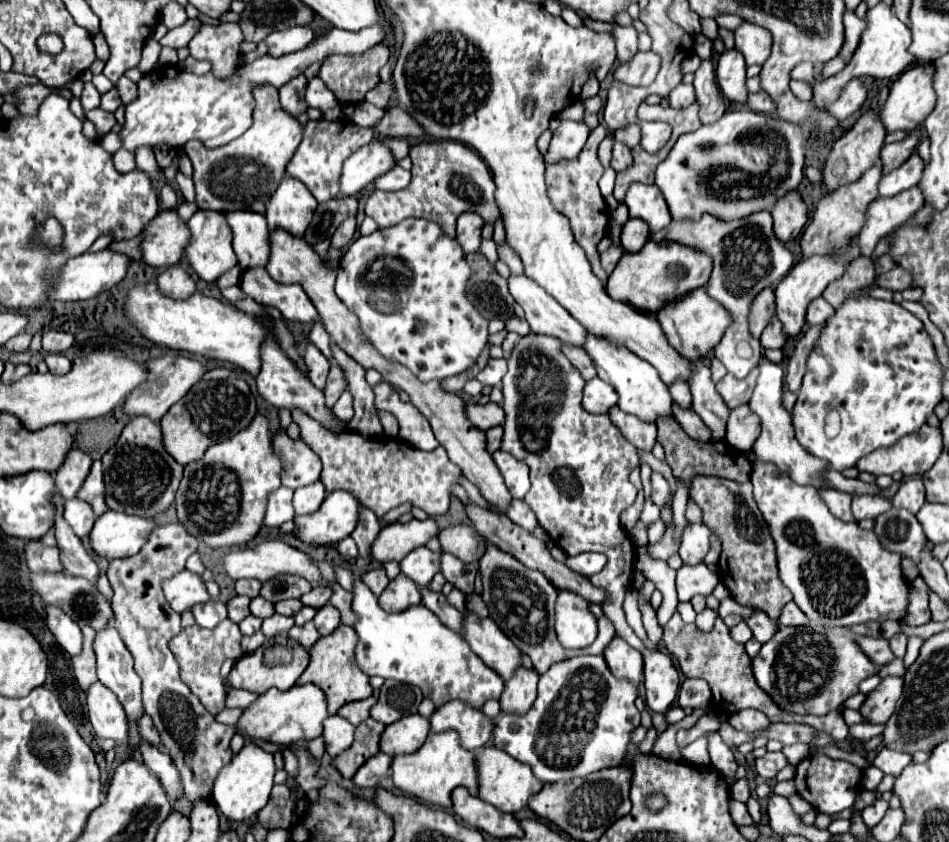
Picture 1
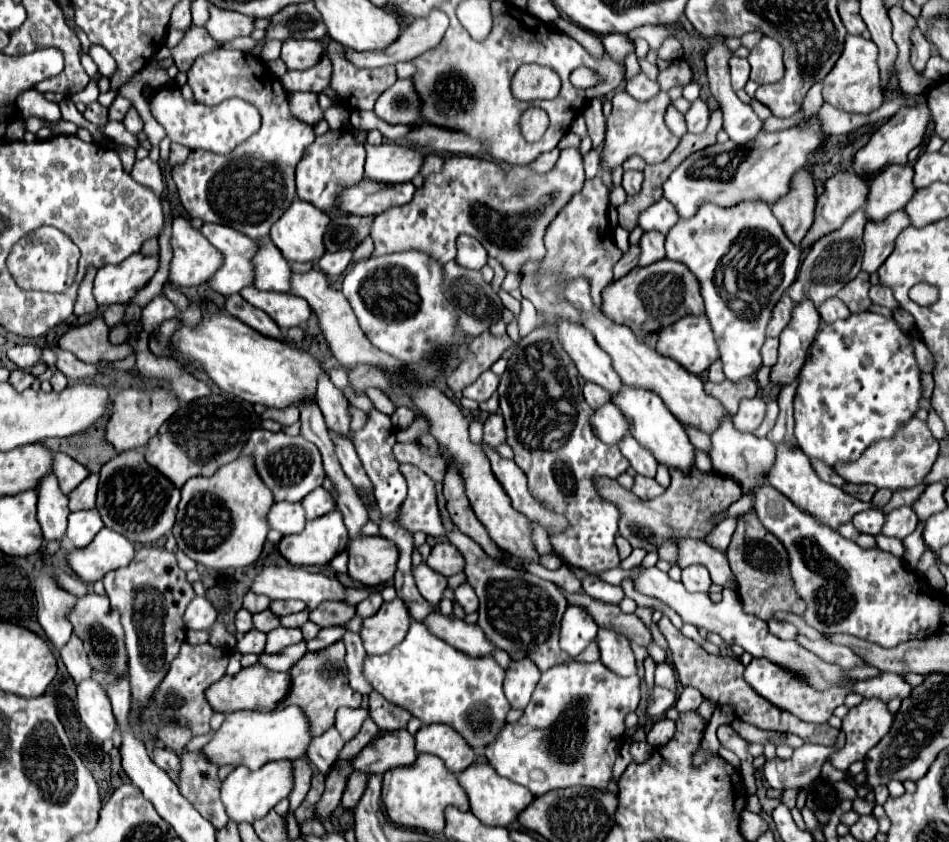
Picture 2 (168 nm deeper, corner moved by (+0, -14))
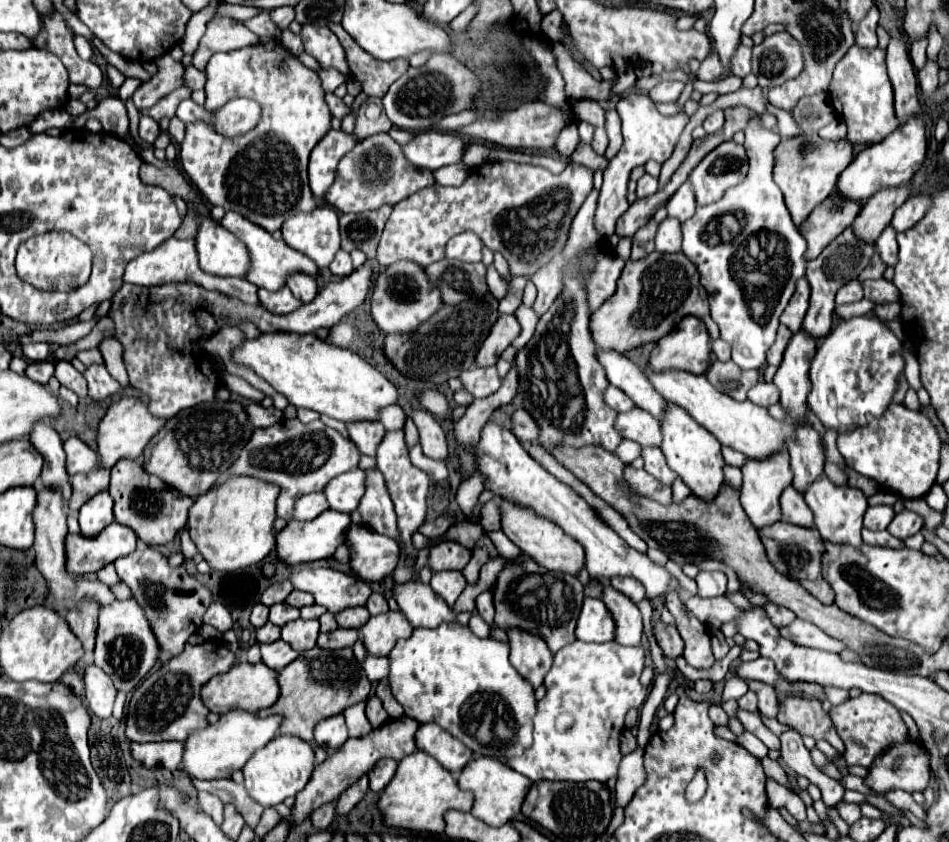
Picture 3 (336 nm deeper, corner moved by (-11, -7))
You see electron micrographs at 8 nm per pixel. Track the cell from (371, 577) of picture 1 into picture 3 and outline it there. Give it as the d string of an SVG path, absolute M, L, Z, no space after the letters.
M372 593L368 603L366 603L366 609L372 613L372 615L380 615L380 613L386 613L388 611L388 603L384 599L384 595L380 593Z

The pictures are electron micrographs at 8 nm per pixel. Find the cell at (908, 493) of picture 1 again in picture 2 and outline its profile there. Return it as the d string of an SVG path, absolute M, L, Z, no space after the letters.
M901 506L901 508L895 508L887 514L883 534L903 540L905 536L909 536L917 528L917 524L919 524L919 518L913 512L913 508L911 506Z

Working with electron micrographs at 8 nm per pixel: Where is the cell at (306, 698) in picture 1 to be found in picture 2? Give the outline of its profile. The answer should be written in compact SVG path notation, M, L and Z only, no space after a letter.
M287 706L271 712L257 710L239 710L227 714L223 726L215 732L213 740L203 748L205 756L217 766L221 764L245 764L255 770L273 760L295 760L307 754L311 742L311 722L299 706Z

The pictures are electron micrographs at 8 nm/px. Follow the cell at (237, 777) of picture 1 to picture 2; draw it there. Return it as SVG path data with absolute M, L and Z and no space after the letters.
M279 760L279 762L271 762L261 766L259 770L249 770L247 766L237 766L225 780L221 786L221 802L227 810L229 820L241 824L241 822L255 822L263 816L267 816L267 812L283 798L289 796L293 786L293 776L291 776L291 762L289 760Z

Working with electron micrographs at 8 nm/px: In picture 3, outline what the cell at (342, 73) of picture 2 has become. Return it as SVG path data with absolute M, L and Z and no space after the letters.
M330 23L332 33L340 39L346 59L350 65L350 73L356 81L362 83L362 89L366 95L372 97L384 97L390 85L406 73L410 67L406 59L394 59L394 63L382 63L374 59L370 53L366 53L346 31L340 23Z

